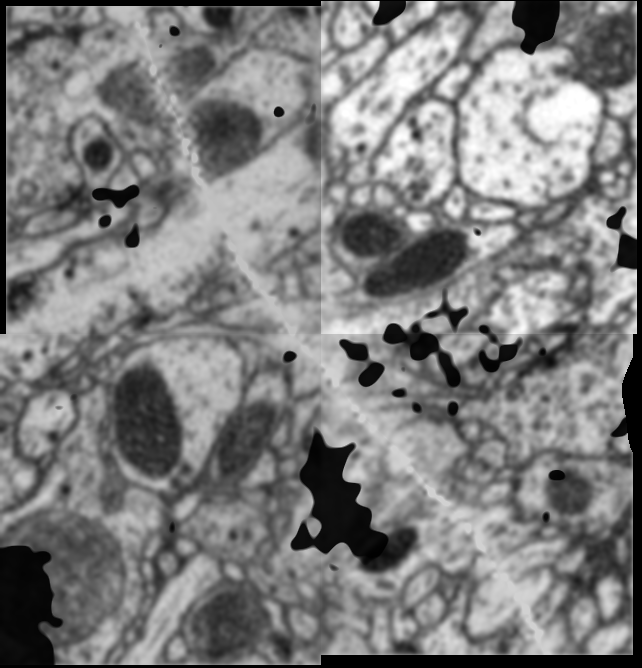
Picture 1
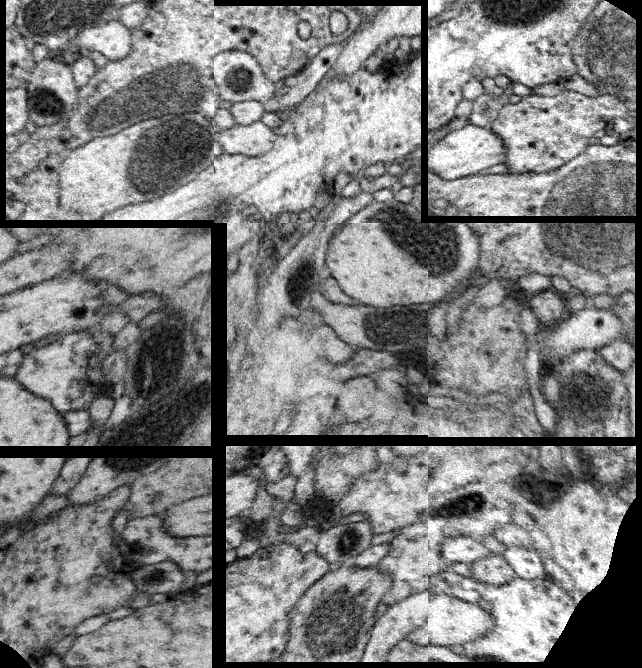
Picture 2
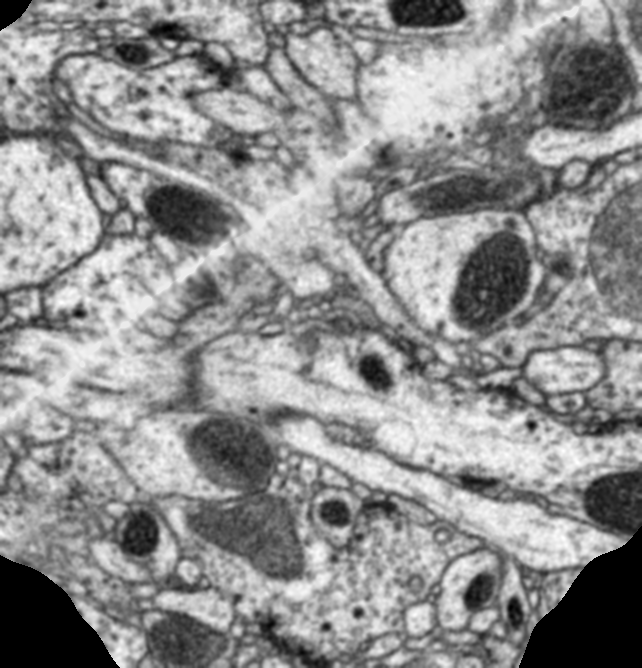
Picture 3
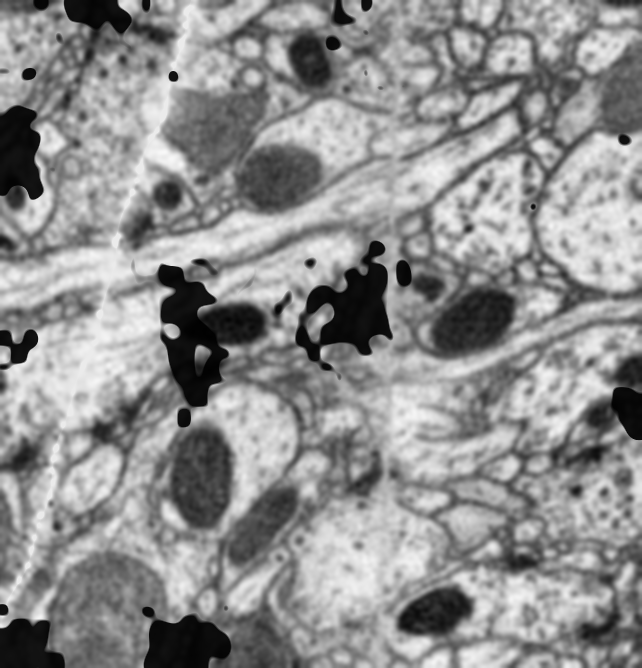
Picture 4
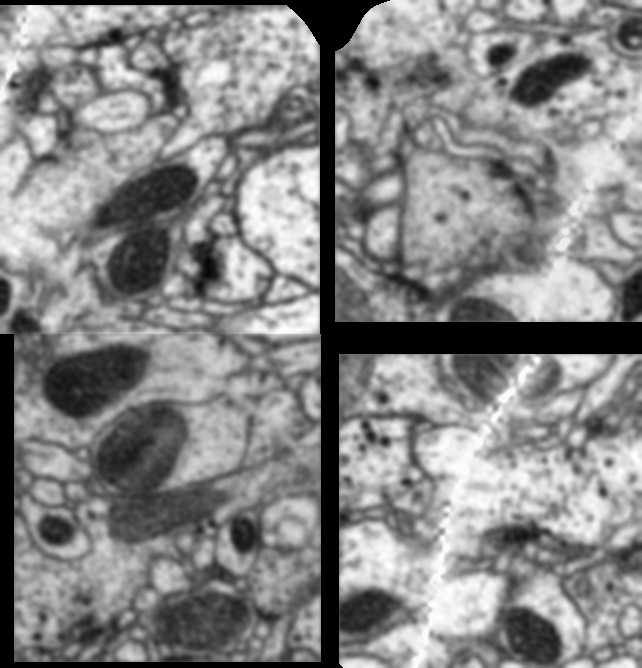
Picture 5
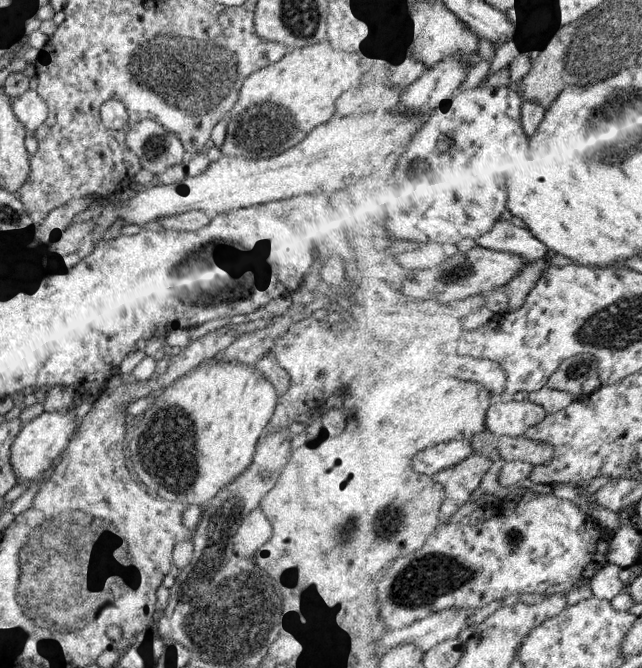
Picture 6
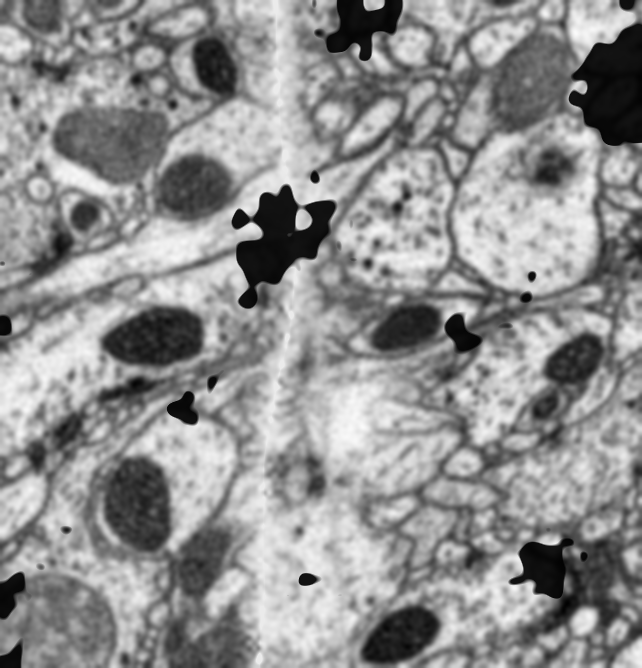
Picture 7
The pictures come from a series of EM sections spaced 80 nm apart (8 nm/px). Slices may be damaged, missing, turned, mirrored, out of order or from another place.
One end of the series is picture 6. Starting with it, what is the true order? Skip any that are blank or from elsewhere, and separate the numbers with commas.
6, 7, 4, 3, 1, 2, 5

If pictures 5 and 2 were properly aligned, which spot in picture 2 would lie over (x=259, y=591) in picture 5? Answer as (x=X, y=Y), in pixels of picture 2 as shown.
(x=17, y=44)

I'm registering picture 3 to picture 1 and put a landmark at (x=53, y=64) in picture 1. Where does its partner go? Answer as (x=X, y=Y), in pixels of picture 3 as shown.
(x=301, y=614)

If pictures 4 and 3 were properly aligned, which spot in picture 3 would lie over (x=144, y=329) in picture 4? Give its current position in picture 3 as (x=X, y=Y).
(x=440, y=433)

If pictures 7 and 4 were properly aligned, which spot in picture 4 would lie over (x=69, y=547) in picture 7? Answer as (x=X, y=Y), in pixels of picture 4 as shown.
(x=131, y=531)

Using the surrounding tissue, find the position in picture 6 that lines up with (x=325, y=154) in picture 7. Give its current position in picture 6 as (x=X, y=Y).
(x=403, y=88)

